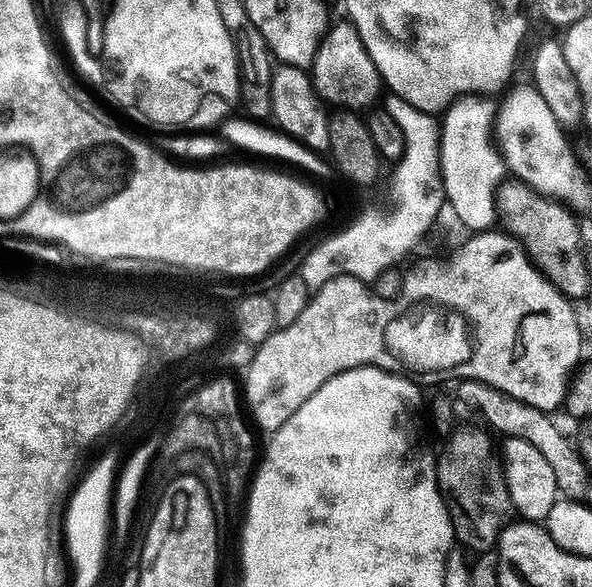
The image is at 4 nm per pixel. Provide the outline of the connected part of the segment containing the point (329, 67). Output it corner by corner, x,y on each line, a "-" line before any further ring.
349,21
337,23
327,30
314,58
312,80
315,92
323,104
335,103
334,107
338,109
359,109
358,107
366,106
369,108
374,105
369,103
377,101
378,90
383,90
383,79
353,24

